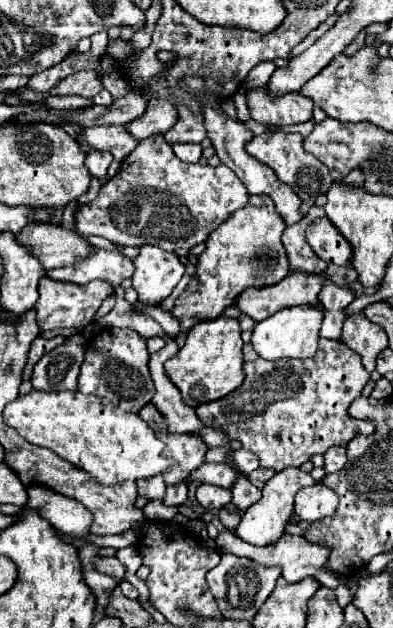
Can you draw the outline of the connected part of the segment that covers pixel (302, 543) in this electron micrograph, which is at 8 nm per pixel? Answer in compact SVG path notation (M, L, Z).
M222 532L218 534L216 538L216 544L218 544L218 552L232 552L236 556L242 556L242 558L248 558L248 560L254 560L258 564L268 564L268 566L280 566L282 568L282 576L284 580L288 580L290 584L294 582L300 582L308 576L314 576L322 586L326 588L336 588L340 586L344 580L340 576L334 576L330 574L328 570L324 570L324 564L328 560L328 548L326 546L320 546L320 544L310 544L308 540L304 540L302 536L290 536L290 534L284 534L276 544L268 544L268 546L252 546L252 544L246 544L244 540L236 538L232 532Z

